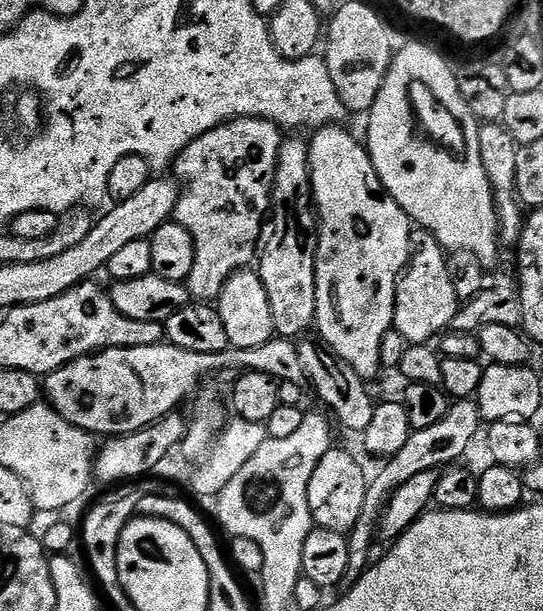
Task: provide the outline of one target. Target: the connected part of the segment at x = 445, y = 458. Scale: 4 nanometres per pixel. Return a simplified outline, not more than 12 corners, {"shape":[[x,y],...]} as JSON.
{"shape":[[459,399],[433,427],[412,432],[370,478],[352,527],[356,585],[372,564],[389,499],[413,475],[456,464],[479,433],[474,400]]}

